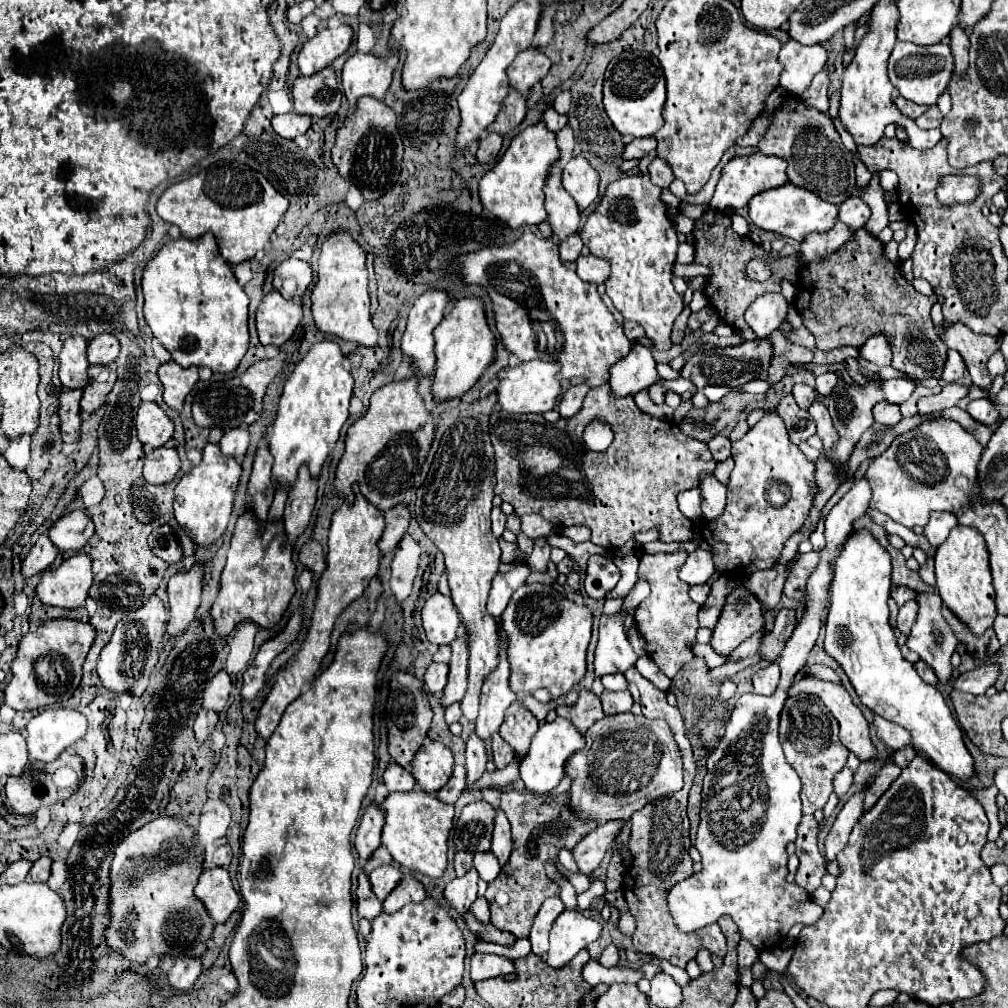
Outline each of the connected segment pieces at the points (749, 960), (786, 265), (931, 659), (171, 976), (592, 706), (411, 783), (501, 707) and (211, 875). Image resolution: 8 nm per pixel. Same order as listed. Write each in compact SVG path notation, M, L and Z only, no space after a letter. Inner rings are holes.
M745 939L739 941L739 967L741 969L751 967L759 959L757 955L759 955L759 951L749 941L745 941Z
M705 211L705 215L699 221L695 221L693 237L695 237L695 263L707 265L711 269L711 275L705 285L705 295L709 297L711 307L717 311L717 315L727 325L731 325L733 329L739 329L743 339L755 339L755 333L751 331L751 327L743 319L743 313L759 295L763 295L767 291L781 289L781 281L789 281L793 285L797 283L799 271L801 271L797 255L789 255L789 257L775 261L775 269L773 269L775 273L771 273L771 277L767 281L753 281L745 273L745 267L751 259L765 261L767 253L757 243L753 243L749 237L739 237L737 233L733 233L729 215L717 213L717 211Z
M917 595L919 617L907 637L907 647L933 667L939 683L951 679L951 655L957 647L955 633L941 617L939 595Z
M177 959L175 965L167 973L169 989L175 993L185 993L193 987L197 977L201 975L201 961L199 959Z
M581 691L575 705L559 705L555 711L559 717L569 719L581 733L585 733L591 727L591 723L605 717L601 701L591 691Z
M389 763L389 767L383 773L383 783L389 791L411 791L415 789L415 779L409 769L403 769L397 763Z
M501 649L501 661L497 665L497 671L489 675L481 693L481 709L475 725L475 733L479 735L479 739L489 741L491 735L499 731L503 723L503 713L515 699L517 695L513 695L513 691L509 689L509 663Z
M223 867L207 869L197 887L197 899L201 899L215 923L225 923L239 905L239 895L231 883L229 871Z

